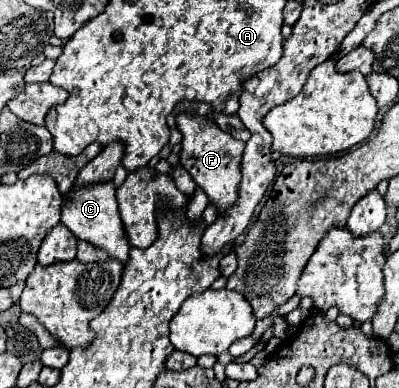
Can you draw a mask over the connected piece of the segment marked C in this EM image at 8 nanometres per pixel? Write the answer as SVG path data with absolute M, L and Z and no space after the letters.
M111 181L107 183L91 183L91 185L75 185L67 195L63 195L63 207L61 207L61 223L69 227L69 231L87 243L93 243L101 249L105 249L113 259L119 259L125 263L129 259L129 243L125 239L123 223L117 209L115 199L115 187Z

